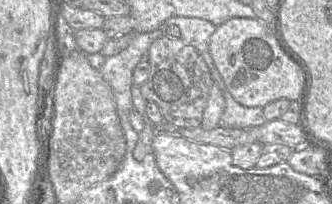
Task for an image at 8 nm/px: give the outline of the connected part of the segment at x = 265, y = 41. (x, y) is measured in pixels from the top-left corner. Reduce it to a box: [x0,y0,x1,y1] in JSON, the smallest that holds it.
[209,18,307,107]

